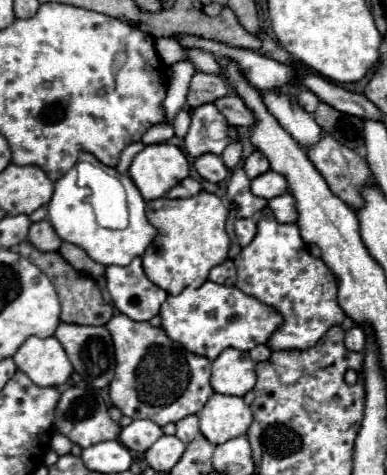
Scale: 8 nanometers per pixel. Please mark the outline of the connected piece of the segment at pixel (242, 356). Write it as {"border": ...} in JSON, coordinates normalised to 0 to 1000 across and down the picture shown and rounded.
{"border":[[[584,735],[548,760],[548,819],[574,832],[630,836],[646,819],[656,819],[661,785],[656,760],[641,743],[615,735]]]}

